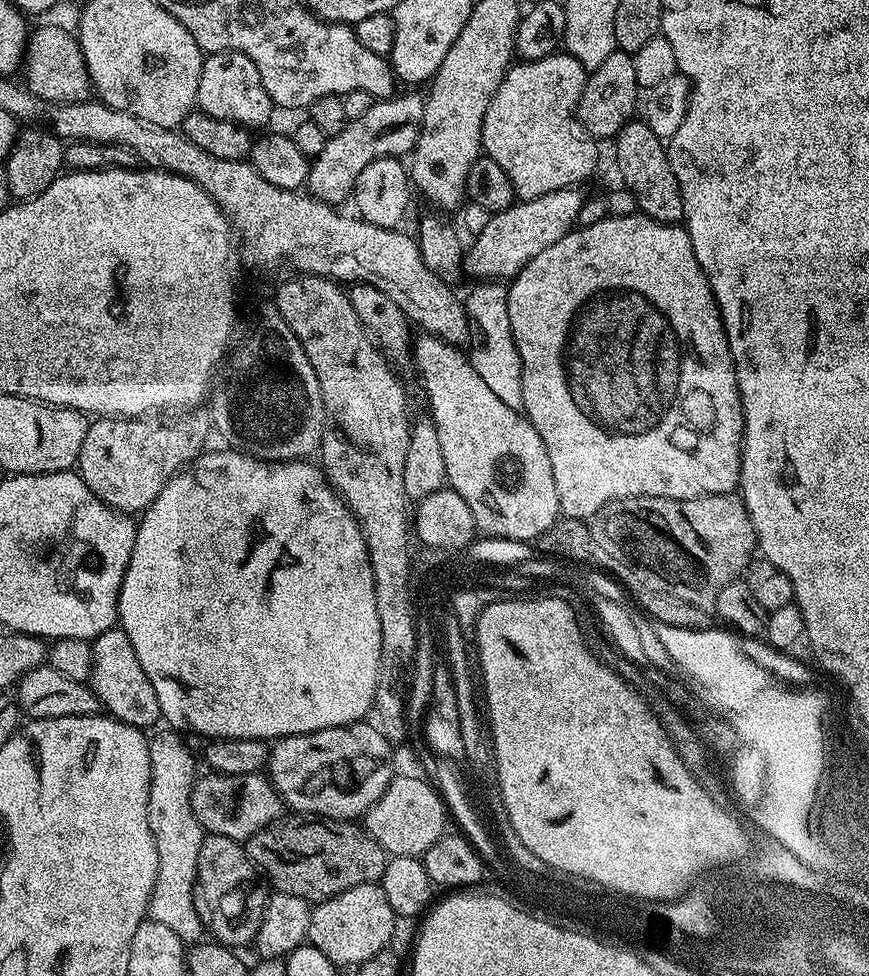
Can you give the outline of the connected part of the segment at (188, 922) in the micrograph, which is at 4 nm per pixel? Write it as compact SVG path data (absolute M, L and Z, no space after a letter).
M176 730L151 733L148 741L150 750L150 802L148 803L148 821L150 834L154 834L154 846L158 846L158 878L154 882L152 897L148 903L148 916L154 922L162 922L169 930L174 930L178 938L185 942L196 942L201 939L200 932L205 931L204 923L198 918L198 910L194 910L194 882L198 870L198 850L202 850L205 838L204 827L194 818L194 810L190 806L192 785L197 779L196 760L188 749L183 735Z

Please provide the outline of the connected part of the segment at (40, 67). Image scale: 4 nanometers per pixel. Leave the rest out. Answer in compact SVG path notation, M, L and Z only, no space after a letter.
M44 24L41 28L31 29L28 45L24 48L23 72L23 87L38 98L47 100L49 105L79 104L93 95L92 79L86 70L79 39L56 24Z

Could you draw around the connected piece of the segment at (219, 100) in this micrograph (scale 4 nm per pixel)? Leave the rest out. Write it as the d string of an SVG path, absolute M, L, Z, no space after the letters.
M213 52L205 55L202 74L198 78L198 94L196 108L219 120L229 120L231 124L239 124L241 128L257 130L274 113L274 105L270 94L262 86L262 74L258 74L258 66L246 58L246 54L237 52Z

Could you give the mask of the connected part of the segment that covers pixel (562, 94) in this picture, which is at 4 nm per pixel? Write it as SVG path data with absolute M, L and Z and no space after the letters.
M557 50L546 58L513 63L505 72L482 122L482 152L506 170L506 178L510 178L520 200L542 198L542 194L573 187L572 172L595 170L597 141L587 135L583 125L577 121L585 77L582 62L563 50Z

